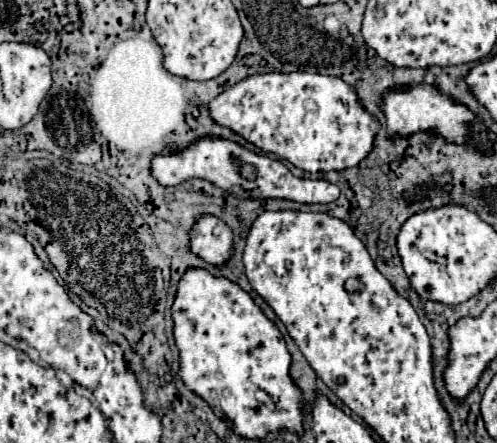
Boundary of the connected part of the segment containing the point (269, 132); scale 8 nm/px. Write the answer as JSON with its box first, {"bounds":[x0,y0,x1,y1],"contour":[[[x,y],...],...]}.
{"bounds":[208,73,376,173],"contour":[[[262,73],[238,81],[224,93],[220,93],[210,105],[208,111],[218,125],[228,127],[230,131],[244,137],[248,143],[256,145],[264,153],[274,153],[294,167],[308,173],[328,173],[344,171],[356,167],[374,151],[376,131],[370,129],[370,123],[376,119],[360,105],[358,91],[342,81],[340,77],[318,75],[318,73]]]}

